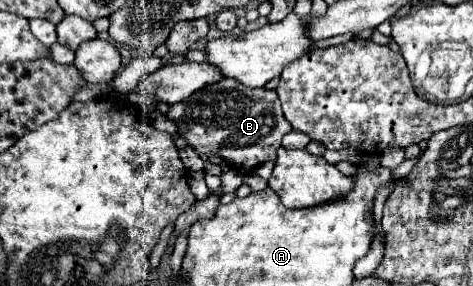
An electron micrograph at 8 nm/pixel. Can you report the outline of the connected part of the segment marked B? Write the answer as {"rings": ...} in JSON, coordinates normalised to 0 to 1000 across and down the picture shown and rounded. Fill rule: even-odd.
{"rings":[[[484,273],[442,294],[400,343],[362,364],[349,406],[370,427],[374,462],[412,531],[425,545],[463,545],[505,608],[531,608],[556,566],[581,559],[594,483],[615,462],[581,315],[522,308]]]}

